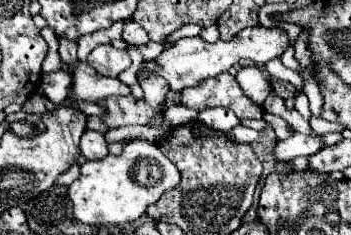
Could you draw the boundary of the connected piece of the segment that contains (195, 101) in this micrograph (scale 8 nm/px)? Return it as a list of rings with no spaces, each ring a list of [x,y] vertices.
[[[219,73],[217,77],[199,83],[199,87],[189,87],[181,91],[181,103],[195,111],[207,107],[225,107],[235,111],[239,119],[261,119],[263,115],[263,109],[253,103],[241,91],[241,87],[237,87],[237,81],[231,73]]]

